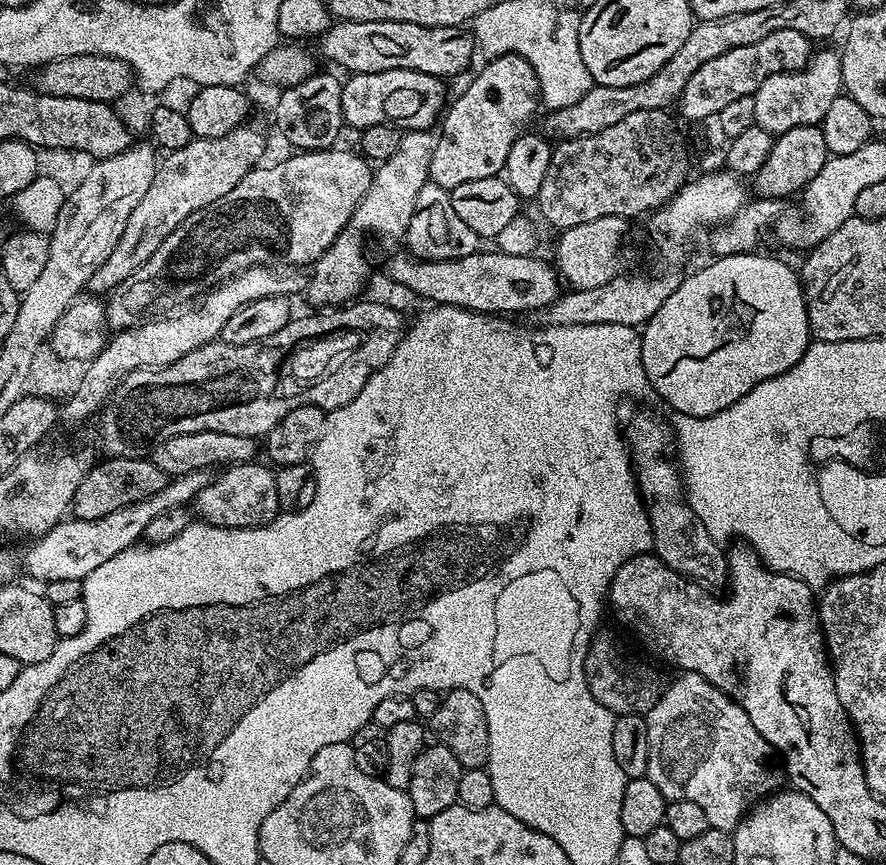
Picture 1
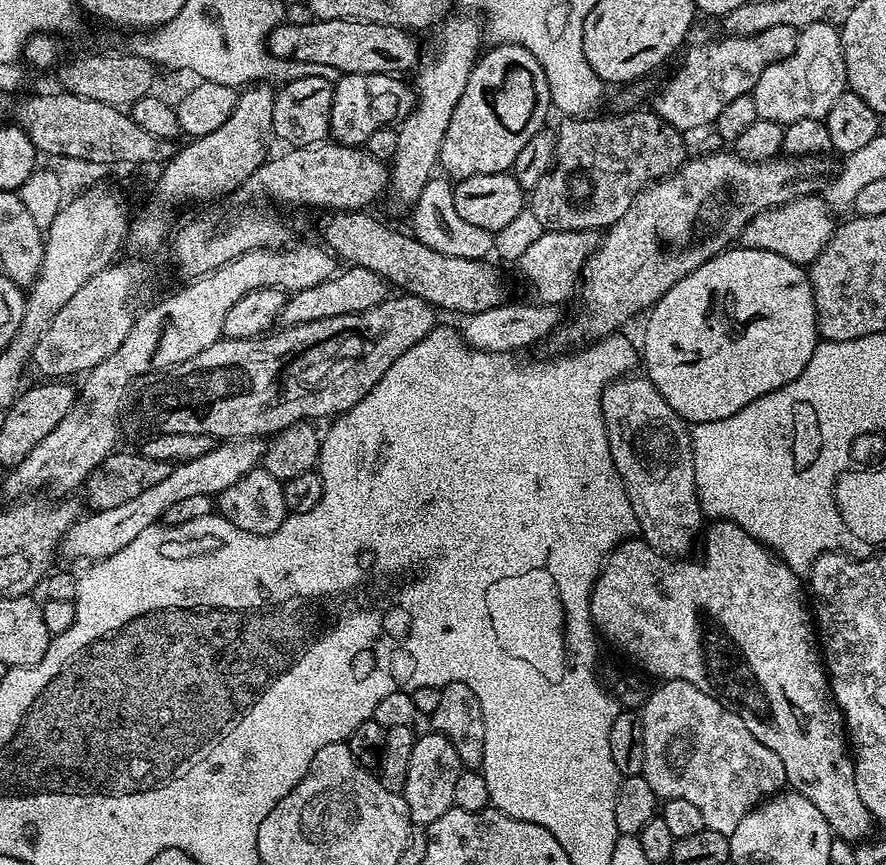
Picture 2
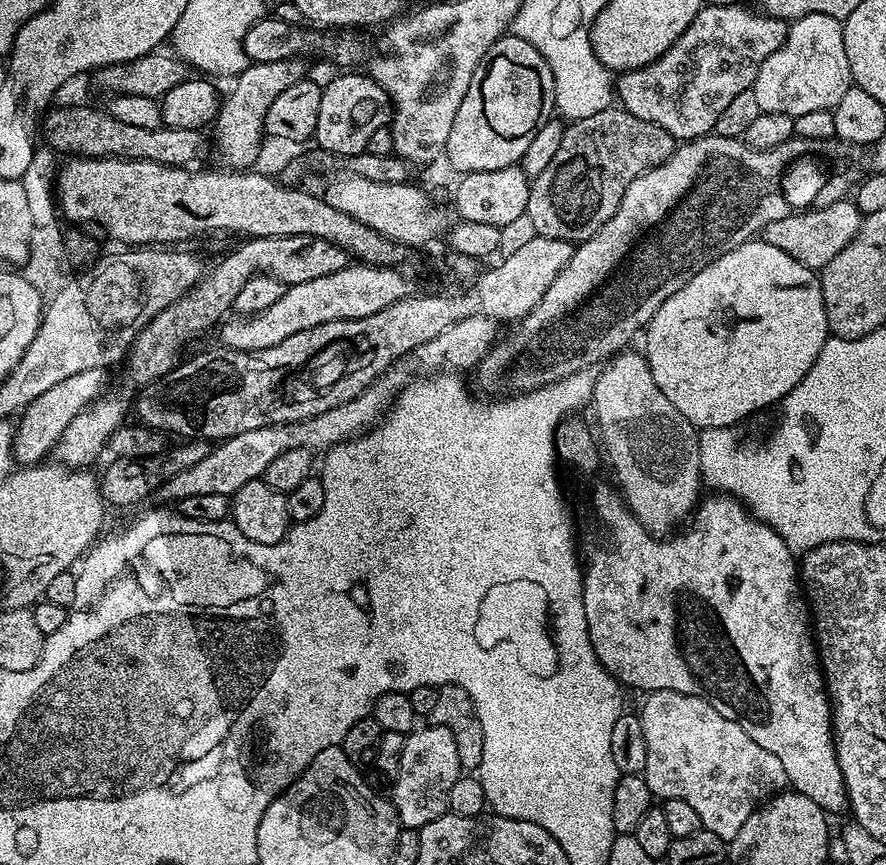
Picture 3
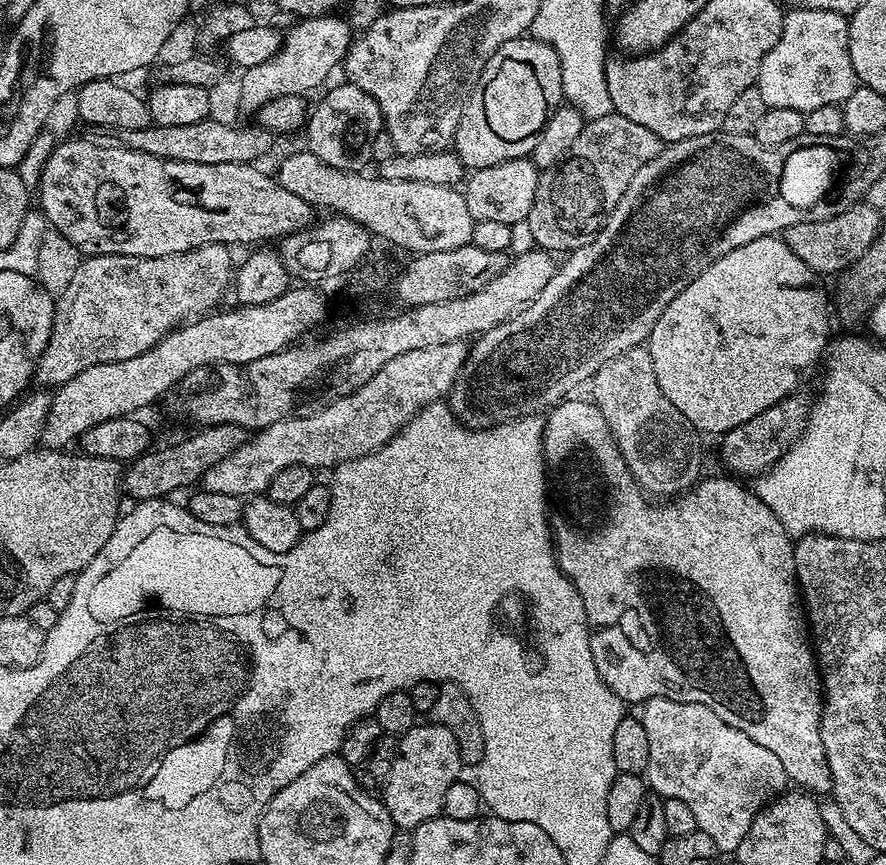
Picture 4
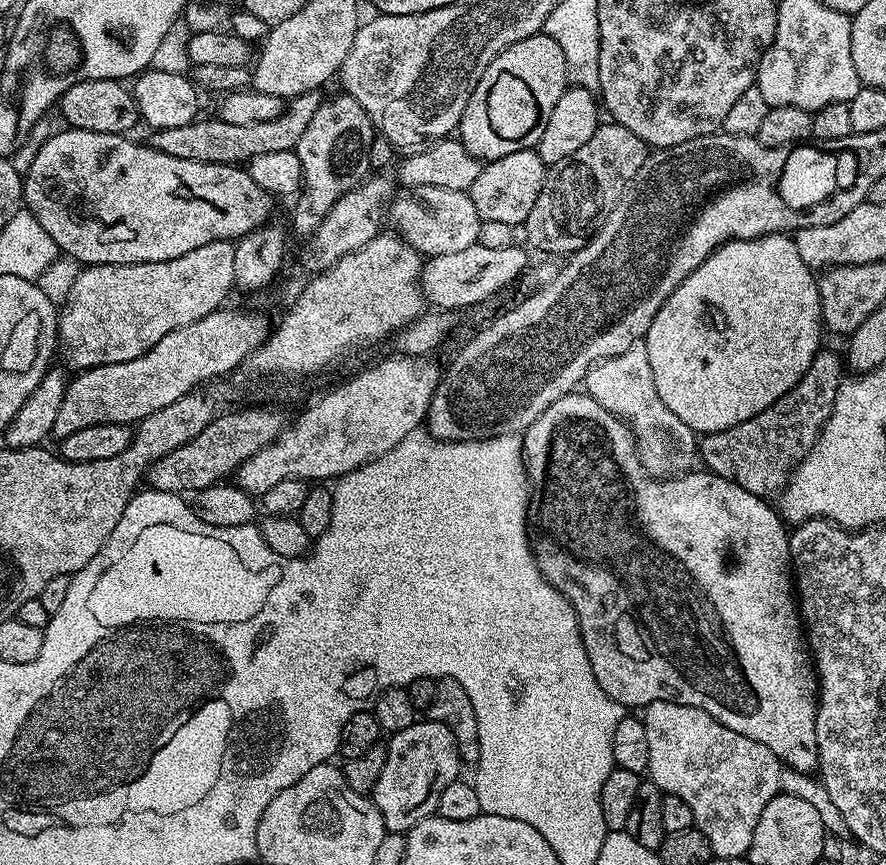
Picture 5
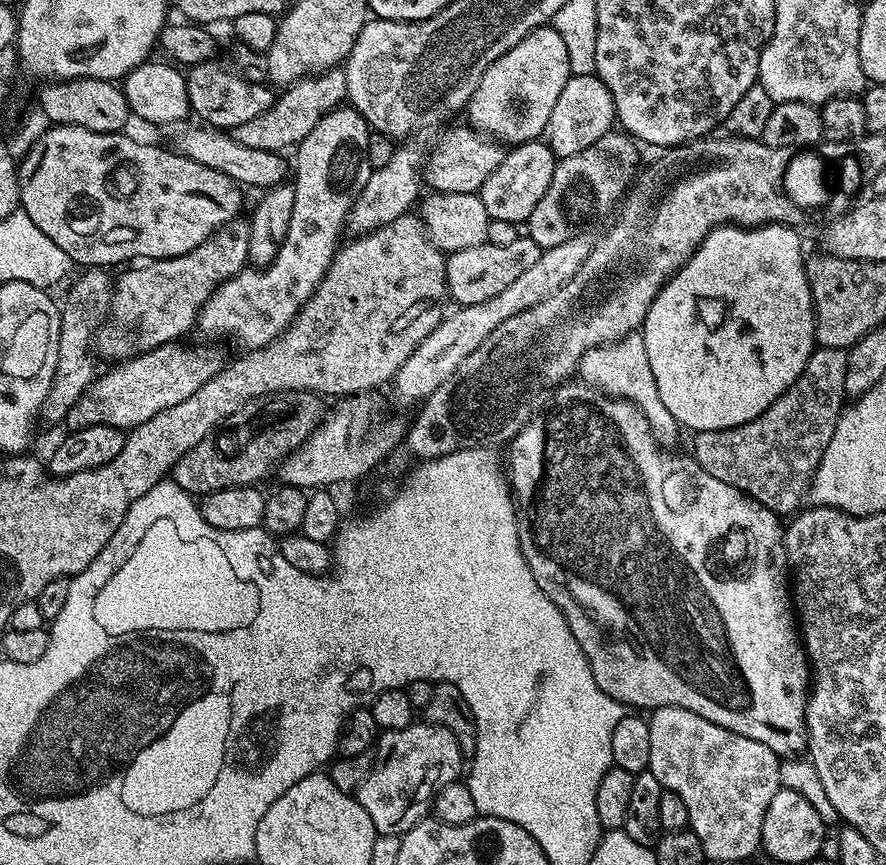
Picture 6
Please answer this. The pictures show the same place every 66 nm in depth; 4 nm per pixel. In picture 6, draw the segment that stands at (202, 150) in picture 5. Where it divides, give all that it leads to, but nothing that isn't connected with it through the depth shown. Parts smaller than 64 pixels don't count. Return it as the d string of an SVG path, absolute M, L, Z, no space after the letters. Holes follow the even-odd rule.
M343 67L328 68L324 72L318 72L311 76L304 76L293 84L287 85L284 92L273 99L270 110L266 110L256 117L250 118L250 122L242 122L242 126L231 129L230 135L242 146L250 146L250 150L270 150L283 153L284 148L295 149L296 145L322 122L322 118L328 112L341 107L345 103L348 91L346 90L346 74Z

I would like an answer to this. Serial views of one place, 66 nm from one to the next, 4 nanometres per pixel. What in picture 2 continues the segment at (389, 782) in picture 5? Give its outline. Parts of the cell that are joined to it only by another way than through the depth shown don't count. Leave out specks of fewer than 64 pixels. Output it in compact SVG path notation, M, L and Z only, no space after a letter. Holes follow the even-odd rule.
M425 732L425 736L417 735L414 750L410 750L410 770L406 770L406 786L402 793L412 823L416 826L433 824L453 808L454 786L462 771L458 754L446 737L441 732Z

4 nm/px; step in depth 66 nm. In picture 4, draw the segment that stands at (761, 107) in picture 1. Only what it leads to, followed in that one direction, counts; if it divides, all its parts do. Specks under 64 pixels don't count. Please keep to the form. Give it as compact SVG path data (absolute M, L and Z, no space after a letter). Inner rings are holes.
M793 7L791 11L784 17L778 46L762 58L755 88L762 94L768 108L805 113L818 110L818 106L843 106L858 86L848 49L849 17L830 14L830 10Z

